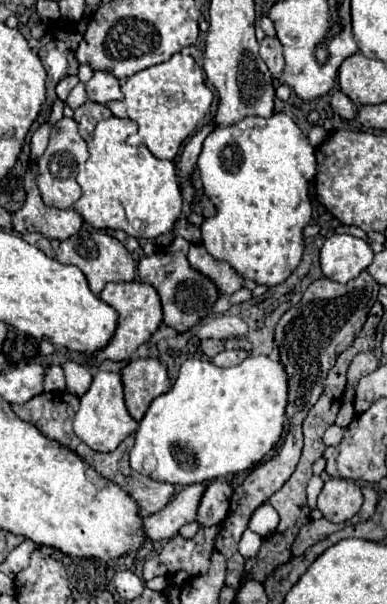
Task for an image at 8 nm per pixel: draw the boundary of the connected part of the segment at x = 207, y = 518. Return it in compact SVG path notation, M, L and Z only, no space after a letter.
M220 480L210 482L198 508L198 524L202 528L218 526L230 510L232 494L234 494L234 488L228 482L220 482Z

